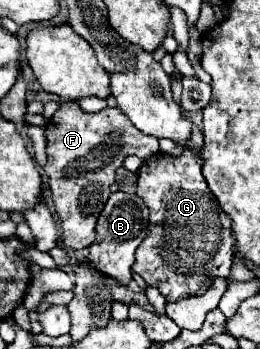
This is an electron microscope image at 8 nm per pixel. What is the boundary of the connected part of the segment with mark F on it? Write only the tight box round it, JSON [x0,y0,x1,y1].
[44,102,158,250]

